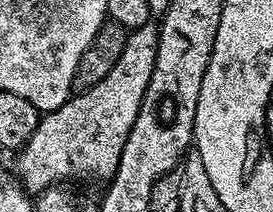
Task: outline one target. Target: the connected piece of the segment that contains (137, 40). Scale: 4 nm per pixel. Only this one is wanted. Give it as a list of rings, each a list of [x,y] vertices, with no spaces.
[[[153,24],[133,30],[127,36],[124,51],[120,51],[120,59],[116,59],[116,67],[112,67],[112,71],[108,71],[108,75],[104,75],[104,79],[100,79],[96,87],[83,93],[74,93],[59,109],[45,114],[39,120],[36,131],[32,133],[32,139],[28,139],[26,146],[16,153],[16,177],[27,193],[37,195],[55,183],[69,182],[66,181],[69,177],[75,177],[78,181],[109,182],[120,163],[120,155],[132,131],[132,123],[136,123],[144,91],[148,91],[148,79],[152,79],[152,67],[156,67],[157,50],[158,30]]]

